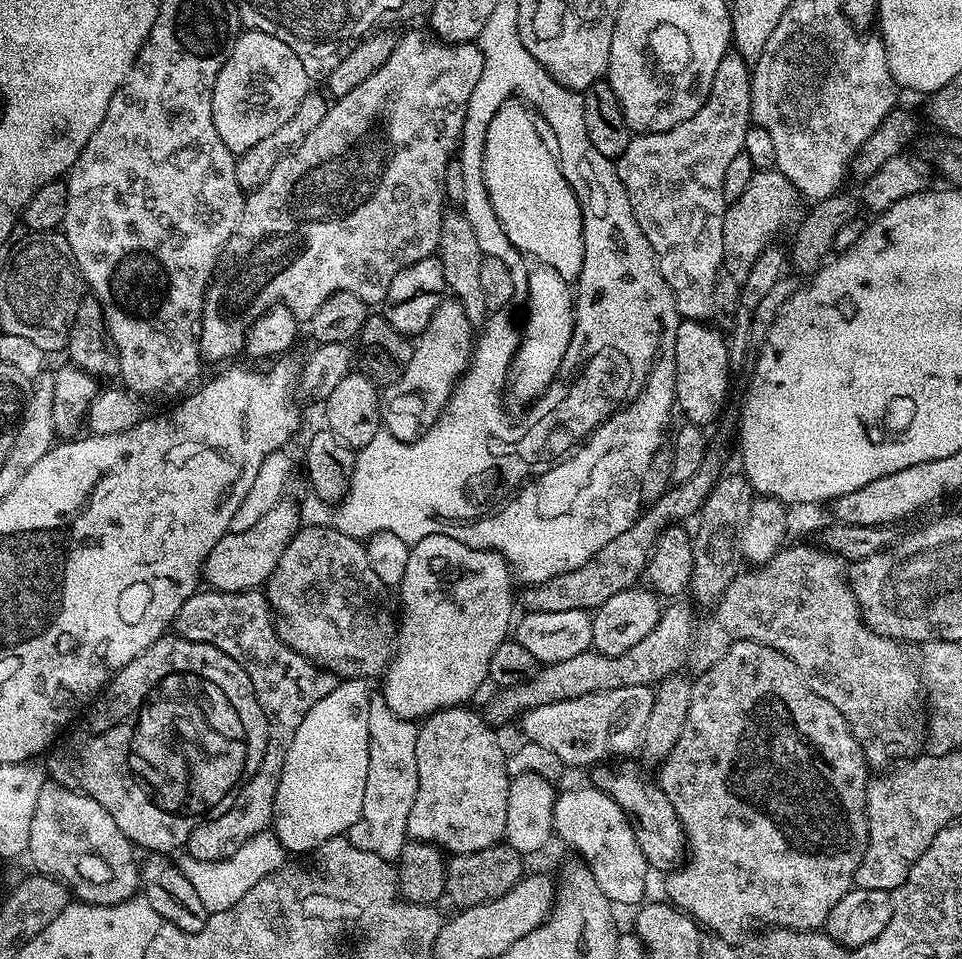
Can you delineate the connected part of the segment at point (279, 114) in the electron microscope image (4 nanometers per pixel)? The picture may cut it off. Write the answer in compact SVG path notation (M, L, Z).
M241 31L212 91L212 117L218 138L233 154L250 150L294 115L309 90L306 66L298 62L298 54L286 42L265 32Z

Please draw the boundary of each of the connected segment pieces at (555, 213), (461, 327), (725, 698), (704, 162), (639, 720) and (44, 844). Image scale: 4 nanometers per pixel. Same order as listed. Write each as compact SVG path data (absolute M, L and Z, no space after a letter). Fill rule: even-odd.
M506 102L494 114L486 130L482 161L486 190L494 206L494 214L498 214L498 222L517 250L525 257L533 256L536 262L557 271L562 279L575 282L580 279L584 261L584 219L580 213L580 202L562 174L557 153L550 147L549 141L547 144L540 137L536 120L538 124L537 113L524 102Z
M445 298L434 310L426 330L415 337L412 357L404 371L383 389L380 398L380 418L383 427L394 438L414 440L442 414L451 398L457 380L467 371L473 353L474 326L466 318L464 308L455 298Z
M743 640L730 646L730 650L726 650L726 654L718 658L718 662L695 677L681 737L675 742L668 759L658 768L660 789L666 794L666 798L670 798L678 814L680 825L684 828L686 848L690 853L686 862L667 873L665 880L668 881L664 884L664 892L669 897L665 897L707 931L709 928L710 931L717 932L716 936L721 941L736 942L739 941L739 936L747 937L755 920L777 928L823 929L827 925L830 910L834 910L834 906L838 906L838 902L842 902L842 898L853 888L860 859L864 857L868 845L870 829L866 790L870 772L864 769L863 750L865 751L861 741L850 730L846 718L842 718L842 714L838 714L838 710L830 706L826 698L822 698L808 685L804 673L797 670L794 662L786 658L786 654L753 640Z
M736 50L729 51L718 66L718 74L714 74L714 82L710 86L710 94L706 102L694 114L694 118L686 118L678 126L665 132L645 132L633 135L626 150L615 161L616 173L630 198L630 206L642 234L646 234L646 242L656 255L656 265L666 278L676 299L676 311L686 320L709 319L714 312L712 295L716 285L716 277L721 275L724 262L722 250L722 222L726 201L722 190L722 178L726 178L726 166L744 150L746 130L750 126L752 107L750 106L749 61Z
M649 685L622 686L612 690L590 692L576 698L550 702L544 706L530 708L519 717L518 725L524 731L523 739L539 744L543 748L553 751L565 766L571 764L588 764L595 766L601 762L612 762L617 758L628 758L641 747L647 719L650 718L653 689Z
M46 782L42 790L38 790L34 818L30 818L27 859L32 859L45 876L61 882L77 880L80 884L93 884L93 888L80 888L74 892L77 901L86 904L121 904L123 900L133 899L141 887L138 856L136 860L135 854L132 841L126 838L126 834L122 834L122 830L118 830L118 822L114 822L114 818L110 818L110 814L106 814L106 810L102 810L94 798L55 782Z

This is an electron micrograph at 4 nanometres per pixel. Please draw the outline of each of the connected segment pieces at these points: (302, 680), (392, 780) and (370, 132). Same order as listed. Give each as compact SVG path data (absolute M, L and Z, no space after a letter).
M198 590L178 610L174 632L187 640L213 644L222 650L222 654L234 658L234 662L246 670L246 678L250 678L254 686L258 706L262 706L262 714L266 714L266 754L262 754L256 772L240 788L234 806L226 814L199 824L190 834L186 845L187 855L199 860L225 860L234 854L234 850L246 846L250 838L269 831L276 815L276 791L286 766L290 742L294 742L294 734L298 734L302 718L306 718L306 714L310 714L310 710L314 710L314 706L318 706L318 702L322 702L322 698L336 688L338 677L335 672L321 668L282 642L276 632L276 620L268 597L260 590Z
M373 698L370 702L368 725L370 762L366 770L366 794L362 798L362 814L358 822L348 828L346 838L360 850L370 850L370 854L378 854L378 858L396 862L410 839L410 806L414 806L418 794L417 725L394 714L383 698Z
M408 32L405 36L401 35L390 58L386 58L382 67L374 70L374 74L370 74L370 78L366 78L362 86L354 86L350 94L339 97L329 107L326 118L322 118L322 122L318 122L318 126L314 126L314 130L306 134L304 141L297 148L293 148L287 156L281 158L278 166L270 170L270 174L258 187L247 193L240 220L236 223L236 231L220 253L216 271L209 283L202 305L204 321L201 324L199 321L198 324L198 343L200 355L205 361L224 360L235 352L239 353L244 347L244 335L248 332L252 321L256 319L258 310L277 298L286 298L288 309L300 322L309 320L314 310L318 310L318 306L322 306L322 302L326 302L326 298L330 298L332 292L358 294L358 298L362 298L365 304L379 305L386 298L394 274L398 274L414 262L429 259L439 249L440 231L446 211L444 175L447 164L457 155L460 135L464 129L466 106L470 102L470 94L474 94L474 86L478 86L478 78L482 78L484 59L480 53L479 43L445 44L425 32Z

